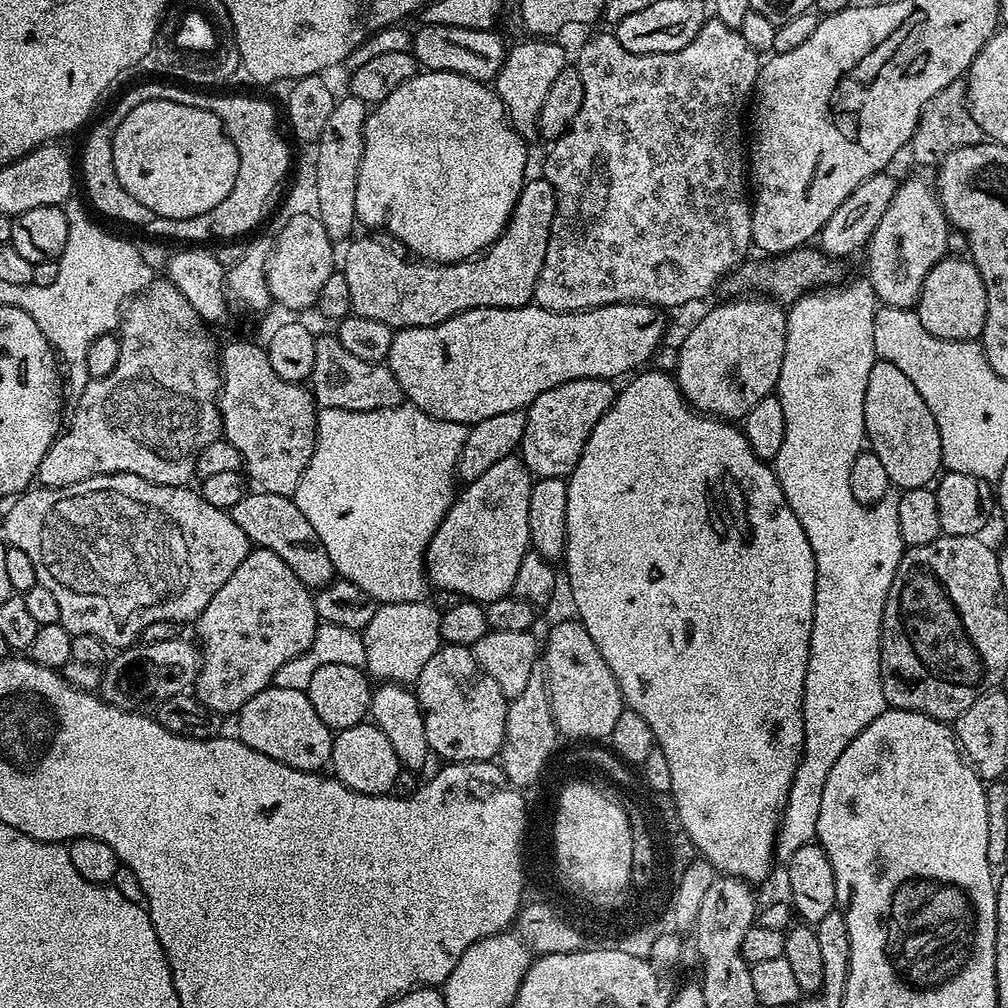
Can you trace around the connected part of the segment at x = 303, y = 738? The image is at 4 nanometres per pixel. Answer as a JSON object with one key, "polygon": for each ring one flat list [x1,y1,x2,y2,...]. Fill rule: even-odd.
{"polygon":[[269,686,242,705,236,728,238,739,246,746,266,754,294,770,320,772,331,761,333,729,318,718,310,706,307,692]]}

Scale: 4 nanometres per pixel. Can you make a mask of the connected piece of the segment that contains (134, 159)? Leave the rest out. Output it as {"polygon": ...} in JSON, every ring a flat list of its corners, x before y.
{"polygon":[[147,100,118,126,113,138,114,170,118,182,145,205,153,217,194,218,214,210,238,178,238,150,210,110,178,106,178,102]]}

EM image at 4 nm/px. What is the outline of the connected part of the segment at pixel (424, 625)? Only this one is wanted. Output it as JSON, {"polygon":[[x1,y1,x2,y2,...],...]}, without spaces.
{"polygon":[[427,601,414,603,386,603,377,605,373,618,362,630,366,646,367,673,385,683,415,683,422,667,430,662,442,646,440,639,440,612]]}

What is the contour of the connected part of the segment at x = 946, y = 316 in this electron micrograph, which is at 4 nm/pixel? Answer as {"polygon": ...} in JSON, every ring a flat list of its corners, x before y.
{"polygon":[[948,254,939,260,926,274,914,311,920,315,922,326,938,338,979,341,986,322,986,286,971,259]]}

